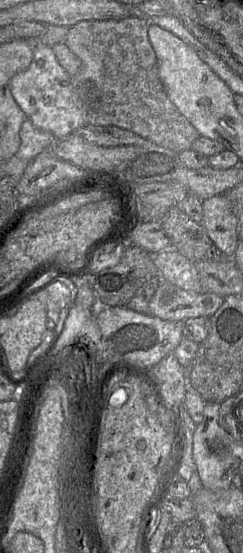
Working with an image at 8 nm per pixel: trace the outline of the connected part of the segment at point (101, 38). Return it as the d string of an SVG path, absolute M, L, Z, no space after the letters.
M128 16L122 19L109 20L87 20L76 23L69 27L64 44L75 54L81 61L82 66L77 74L71 76L71 82L78 94L81 102L82 111L87 124L98 126L117 126L123 129L130 130L137 135L148 139L159 146L165 147L177 153L190 149L193 142L200 136L197 129L190 121L178 110L178 108L169 99L163 84L158 75L158 64L156 54L148 38L149 20L143 16Z

